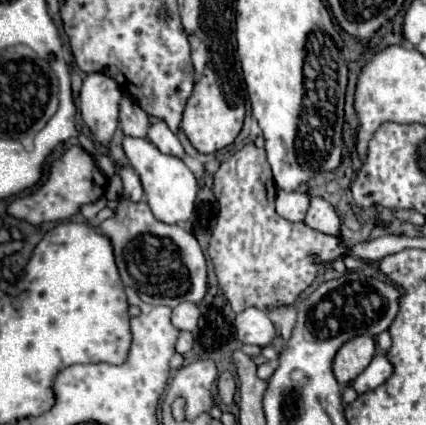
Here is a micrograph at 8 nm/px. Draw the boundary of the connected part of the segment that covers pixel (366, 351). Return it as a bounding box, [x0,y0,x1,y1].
[333,334,375,386]

